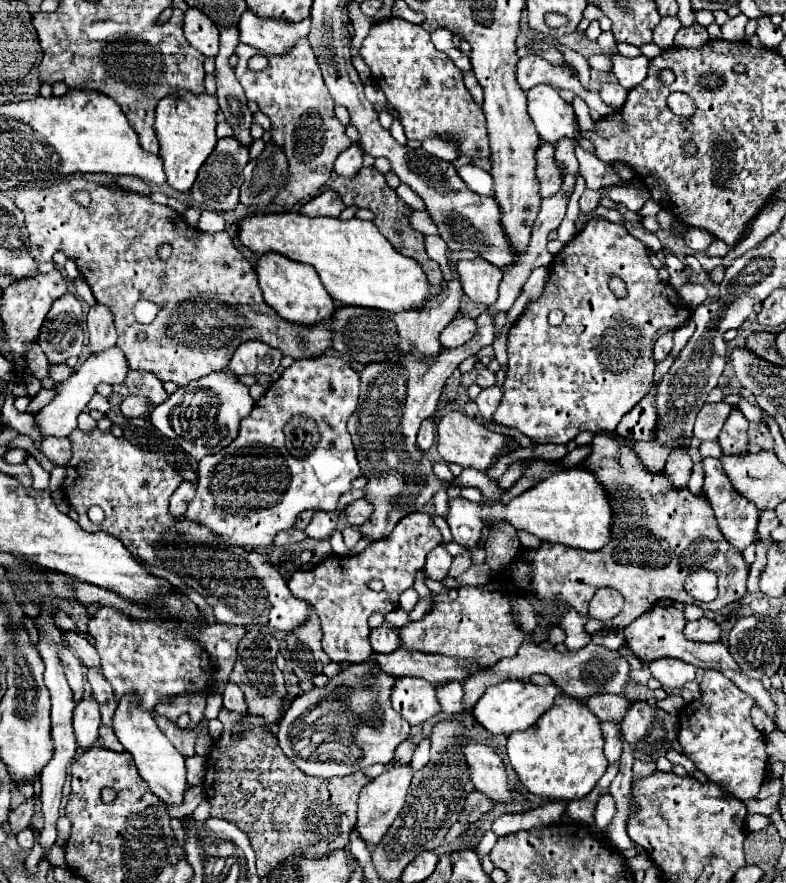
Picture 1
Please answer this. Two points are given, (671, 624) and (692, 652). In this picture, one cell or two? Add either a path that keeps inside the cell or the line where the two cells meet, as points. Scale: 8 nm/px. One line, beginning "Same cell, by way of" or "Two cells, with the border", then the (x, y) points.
Same cell, by way of (685, 644)

